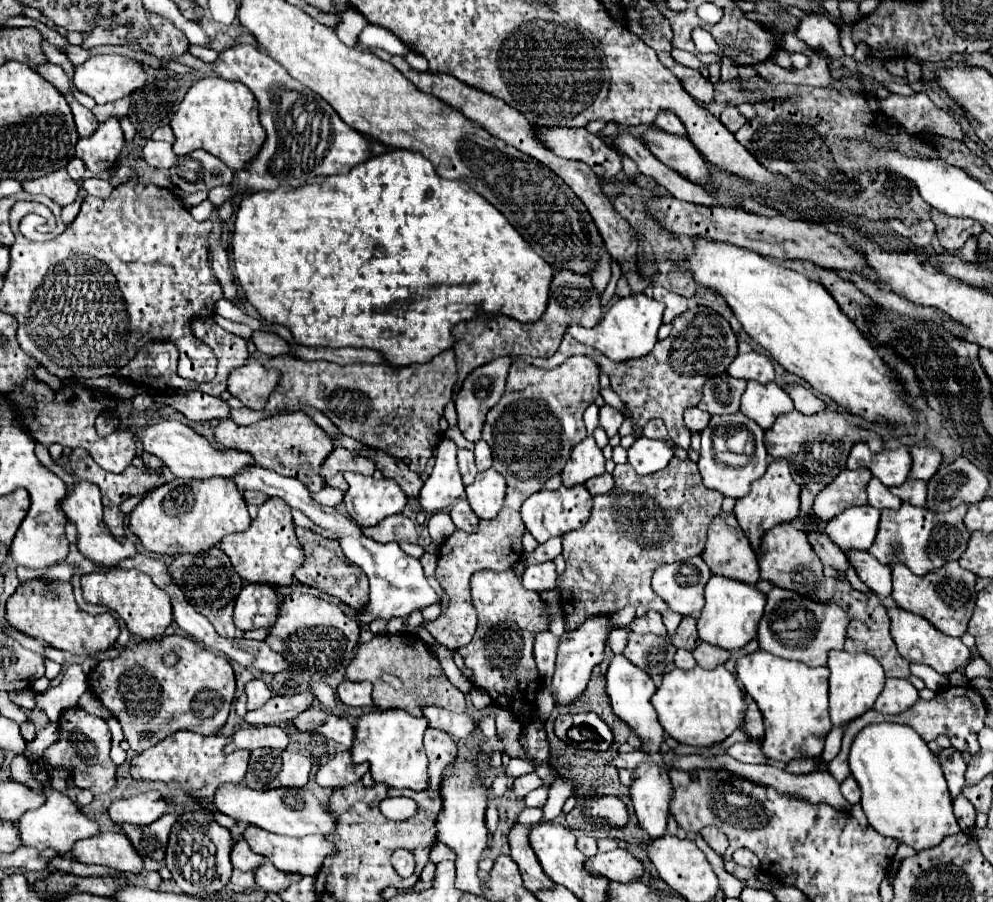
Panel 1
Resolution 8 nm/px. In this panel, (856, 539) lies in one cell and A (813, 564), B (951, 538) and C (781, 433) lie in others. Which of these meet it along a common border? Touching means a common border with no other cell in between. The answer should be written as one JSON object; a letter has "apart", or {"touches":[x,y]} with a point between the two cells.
{"A":"apart","B":{"touches":[877,529]},"C":{"touches":[833,542]}}

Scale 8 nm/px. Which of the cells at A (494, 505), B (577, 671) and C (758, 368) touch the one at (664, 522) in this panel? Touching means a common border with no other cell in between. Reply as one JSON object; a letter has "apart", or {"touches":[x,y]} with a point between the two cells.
{"A":"apart","B":{"touches":[587,617]},"C":"apart"}

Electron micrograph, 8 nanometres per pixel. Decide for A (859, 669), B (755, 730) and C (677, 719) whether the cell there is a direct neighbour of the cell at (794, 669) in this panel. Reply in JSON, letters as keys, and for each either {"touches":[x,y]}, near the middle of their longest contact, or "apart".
{"A":{"touches":[828,696]},"B":{"touches":[761,716]},"C":{"touches":[736,680]}}

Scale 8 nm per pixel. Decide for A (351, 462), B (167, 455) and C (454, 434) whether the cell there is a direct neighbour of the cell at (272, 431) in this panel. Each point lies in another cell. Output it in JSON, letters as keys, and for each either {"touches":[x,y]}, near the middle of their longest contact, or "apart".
{"A":{"touches":[321,467]},"B":{"touches":[240,450]},"C":"apart"}

